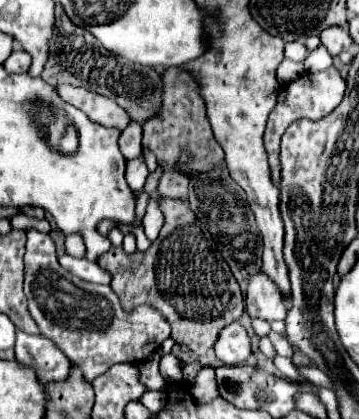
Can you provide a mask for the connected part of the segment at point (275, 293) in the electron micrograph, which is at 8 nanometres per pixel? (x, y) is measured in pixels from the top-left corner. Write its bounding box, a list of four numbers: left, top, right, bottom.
[247,273,287,321]

